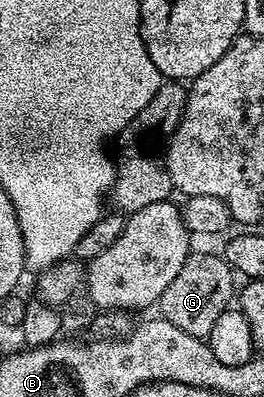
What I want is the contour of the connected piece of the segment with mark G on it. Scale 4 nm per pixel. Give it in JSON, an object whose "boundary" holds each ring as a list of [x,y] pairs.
{"boundary":[[[193,253],[186,264],[182,264],[182,272],[174,276],[170,288],[162,292],[158,303],[159,317],[182,328],[182,332],[190,332],[190,336],[207,339],[210,328],[214,328],[214,320],[218,320],[218,316],[222,316],[222,312],[229,309],[233,301],[232,278],[234,279],[232,267],[219,253]]]}

